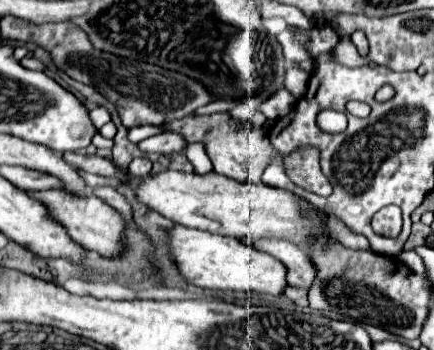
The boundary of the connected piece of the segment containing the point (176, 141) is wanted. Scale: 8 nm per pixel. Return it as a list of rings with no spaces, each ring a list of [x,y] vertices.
[[[161,133],[139,141],[137,147],[141,153],[165,155],[165,153],[173,153],[175,149],[183,149],[183,139],[177,133]]]

